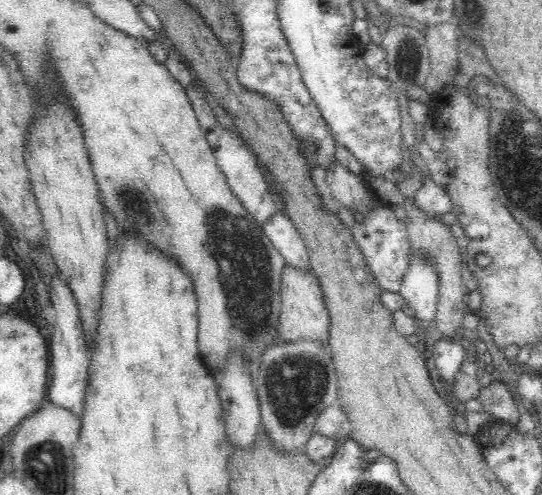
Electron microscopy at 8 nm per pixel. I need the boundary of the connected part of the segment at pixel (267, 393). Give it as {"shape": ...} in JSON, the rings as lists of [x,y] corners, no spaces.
{"shape":[[[311,338],[296,342],[279,340],[273,345],[269,345],[269,349],[265,349],[257,381],[253,381],[253,389],[259,400],[261,427],[271,436],[273,446],[281,454],[290,454],[295,450],[303,451],[311,434],[314,433],[314,425],[319,412],[338,402],[337,378],[332,350],[327,348],[321,340],[311,340]]]}

